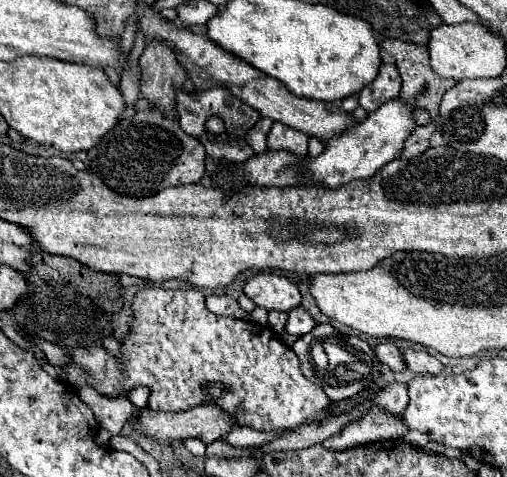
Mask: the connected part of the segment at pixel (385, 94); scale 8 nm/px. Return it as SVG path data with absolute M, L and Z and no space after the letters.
M380 65L376 79L358 93L358 103L366 111L378 109L382 103L396 99L400 91L400 73L394 65Z

